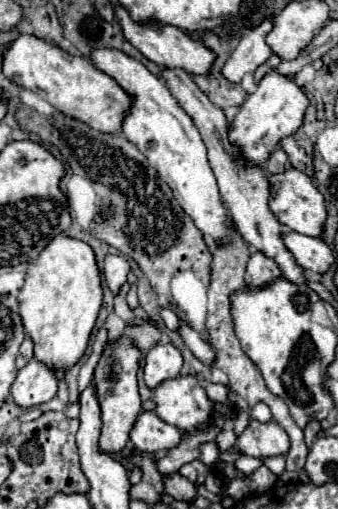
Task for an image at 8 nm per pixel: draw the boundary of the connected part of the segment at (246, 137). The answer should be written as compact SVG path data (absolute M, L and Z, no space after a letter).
M269 71L257 85L257 91L247 97L247 101L241 105L237 117L233 119L233 127L229 131L229 139L237 143L243 151L243 157L247 163L261 165L267 161L273 147L279 145L283 137L293 135L301 125L305 111L309 107L309 99L303 93L303 89L295 83L293 77L285 77L277 71Z

